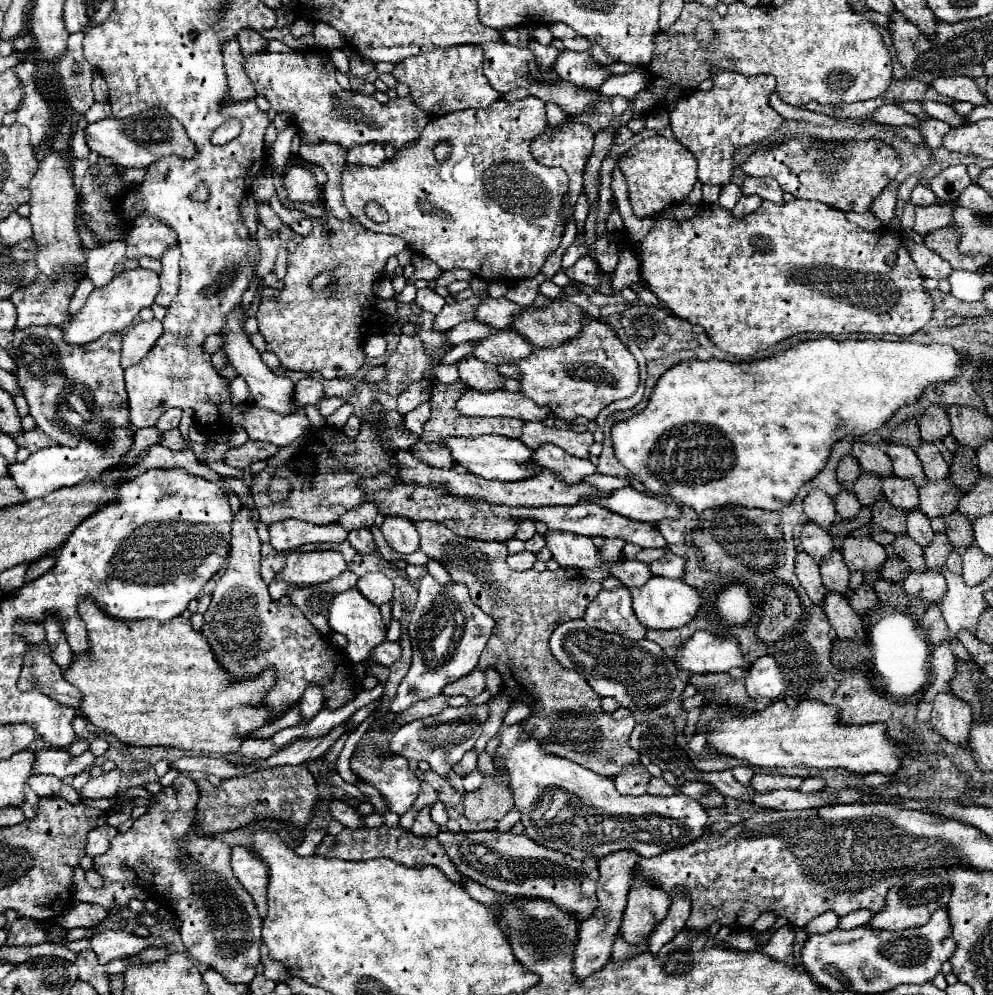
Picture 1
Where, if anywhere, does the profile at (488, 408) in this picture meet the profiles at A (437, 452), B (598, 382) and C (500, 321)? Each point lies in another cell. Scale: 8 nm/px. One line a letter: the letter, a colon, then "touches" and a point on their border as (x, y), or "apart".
A: apart
B: touches (536, 402)
C: apart

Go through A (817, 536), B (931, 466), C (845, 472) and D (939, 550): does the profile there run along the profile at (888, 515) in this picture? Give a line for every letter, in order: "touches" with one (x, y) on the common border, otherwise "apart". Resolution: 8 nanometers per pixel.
A: apart
B: apart
C: apart
D: apart

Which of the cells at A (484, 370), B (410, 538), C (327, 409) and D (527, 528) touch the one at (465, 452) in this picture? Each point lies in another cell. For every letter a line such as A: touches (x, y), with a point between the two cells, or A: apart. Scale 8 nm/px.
A: apart
B: apart
C: apart
D: apart

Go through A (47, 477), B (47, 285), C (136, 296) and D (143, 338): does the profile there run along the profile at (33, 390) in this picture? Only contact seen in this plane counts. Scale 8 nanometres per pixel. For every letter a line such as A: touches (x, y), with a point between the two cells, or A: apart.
A: touches (109, 436)
B: touches (39, 325)
C: touches (91, 341)
D: touches (121, 352)

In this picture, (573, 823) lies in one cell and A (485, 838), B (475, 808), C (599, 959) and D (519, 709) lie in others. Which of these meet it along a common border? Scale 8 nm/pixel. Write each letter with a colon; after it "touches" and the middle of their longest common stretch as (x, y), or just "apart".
A: touches (558, 850)
B: touches (509, 793)
C: touches (621, 850)
D: touches (513, 723)

